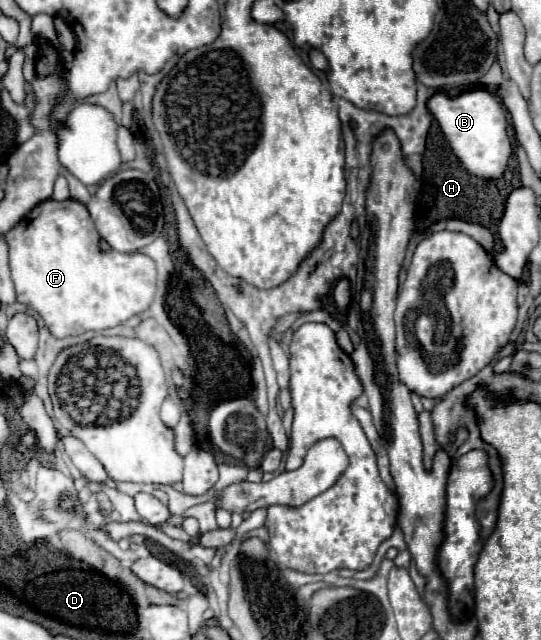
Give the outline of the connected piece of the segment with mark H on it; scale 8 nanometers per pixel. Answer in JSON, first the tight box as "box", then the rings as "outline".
{"box":[415,120,519,256],"outline":[[[436,120],[432,122],[427,141],[426,150],[423,154],[423,172],[421,174],[421,200],[417,200],[419,208],[415,210],[415,230],[417,232],[425,232],[431,224],[439,222],[439,220],[447,220],[447,218],[457,218],[463,222],[473,222],[473,224],[481,224],[485,228],[491,230],[491,234],[495,236],[495,250],[491,256],[499,254],[503,250],[503,244],[497,236],[497,224],[499,218],[503,216],[503,208],[505,208],[505,200],[507,194],[515,188],[519,188],[519,166],[515,156],[509,160],[509,168],[505,172],[503,178],[499,180],[481,180],[481,178],[473,178],[463,166],[461,162],[457,162],[455,154],[449,150],[449,144],[445,142],[443,134]]]}

